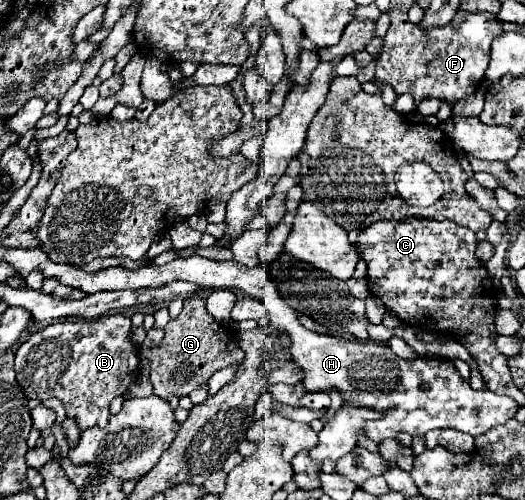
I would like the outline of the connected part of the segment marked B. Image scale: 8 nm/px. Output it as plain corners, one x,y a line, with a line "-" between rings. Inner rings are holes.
104,315
96,321
54,321
34,331
16,351
16,381
28,399
60,399
80,431
106,427
110,401
138,377
140,355
130,341
130,319

